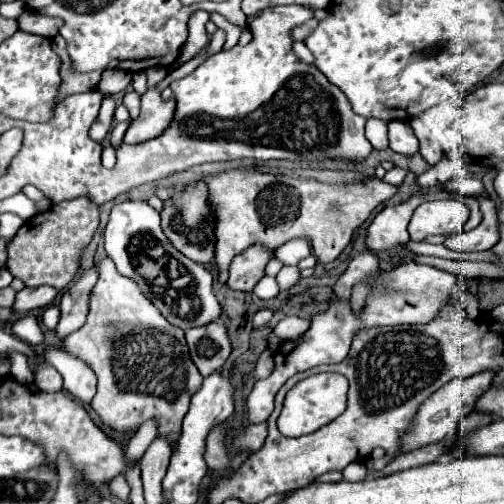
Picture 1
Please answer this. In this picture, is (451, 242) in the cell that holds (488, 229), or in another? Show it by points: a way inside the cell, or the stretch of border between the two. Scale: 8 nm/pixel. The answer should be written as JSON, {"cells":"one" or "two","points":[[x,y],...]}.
{"cells":"one","points":[[470,242]]}

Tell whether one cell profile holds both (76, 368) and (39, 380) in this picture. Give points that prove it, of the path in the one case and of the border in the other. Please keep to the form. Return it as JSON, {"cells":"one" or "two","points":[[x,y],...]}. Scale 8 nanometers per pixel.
{"cells":"two","points":[[40,358],[48,362],[60,373],[63,379],[63,390]]}

